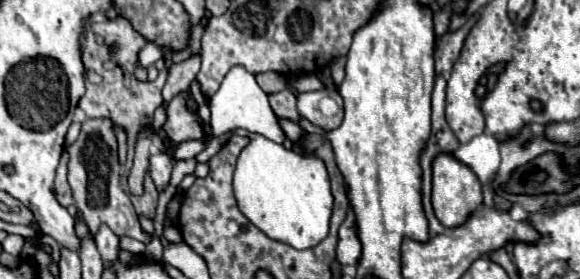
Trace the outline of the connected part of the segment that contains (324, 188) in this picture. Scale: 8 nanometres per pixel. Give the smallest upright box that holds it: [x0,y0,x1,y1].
[233,134,333,250]

